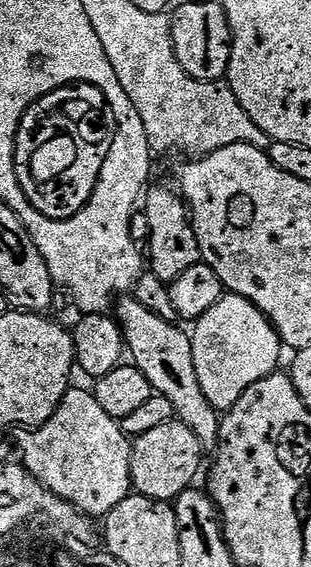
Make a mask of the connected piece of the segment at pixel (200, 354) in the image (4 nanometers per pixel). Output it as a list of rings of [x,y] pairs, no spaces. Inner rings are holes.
[[[224,294],[201,318],[194,321],[189,335],[191,345],[193,346],[193,366],[197,366],[197,382],[201,382],[201,391],[204,392],[205,398],[214,406],[215,411],[222,414],[231,408],[253,386],[253,382],[261,382],[261,378],[271,376],[280,367],[279,355],[285,352],[284,345],[279,339],[277,330],[267,319],[267,315],[253,302],[249,302],[243,296],[234,294]]]

